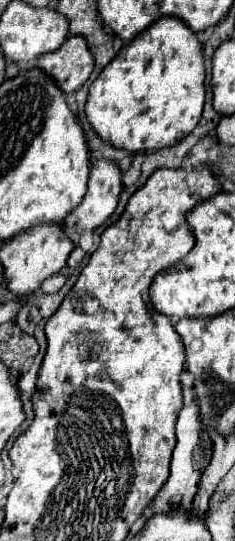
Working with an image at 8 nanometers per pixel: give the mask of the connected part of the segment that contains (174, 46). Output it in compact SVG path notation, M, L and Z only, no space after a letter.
M177 17L157 19L137 39L125 43L89 87L87 119L97 135L129 153L155 151L181 141L201 119L205 101L203 45Z

